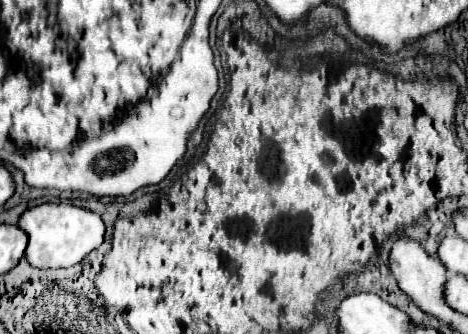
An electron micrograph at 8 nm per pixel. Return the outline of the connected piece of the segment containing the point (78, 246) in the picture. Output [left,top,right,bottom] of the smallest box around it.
[18,202,106,270]

